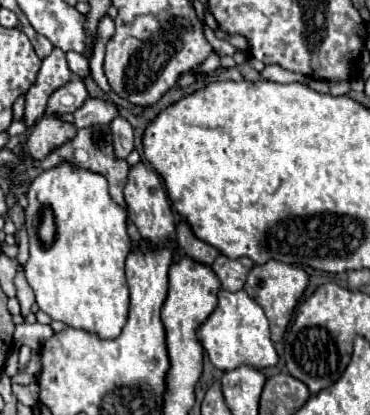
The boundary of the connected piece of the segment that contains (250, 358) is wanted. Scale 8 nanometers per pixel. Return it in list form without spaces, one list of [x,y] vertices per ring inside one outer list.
[[[245,290],[239,292],[219,292],[219,304],[211,312],[211,316],[199,326],[197,330],[199,342],[205,348],[209,360],[219,370],[233,370],[241,364],[255,366],[255,368],[267,368],[277,364],[277,352],[273,348],[271,336],[269,336],[269,322],[263,312],[263,308],[249,298]]]

